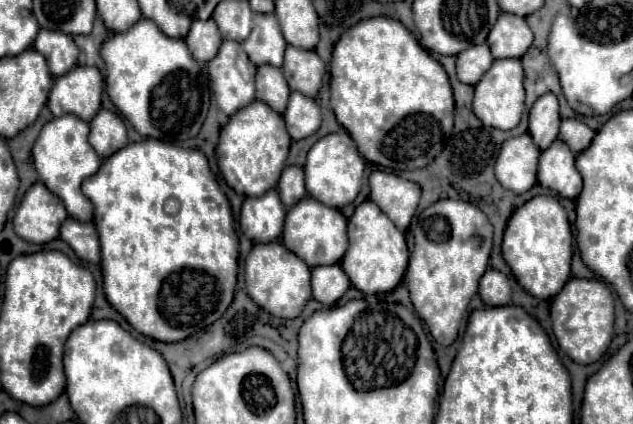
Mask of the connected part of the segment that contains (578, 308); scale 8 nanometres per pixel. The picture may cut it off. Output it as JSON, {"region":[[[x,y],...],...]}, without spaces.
{"region":[[[569,278],[551,304],[551,326],[559,348],[579,364],[597,362],[613,336],[613,296],[605,282],[587,278]]]}

